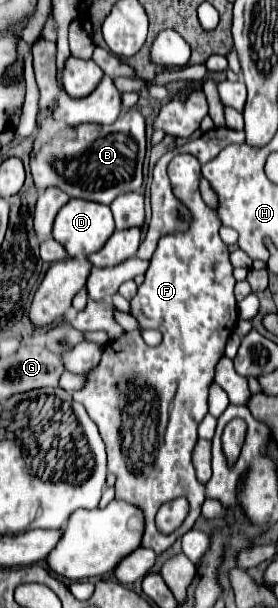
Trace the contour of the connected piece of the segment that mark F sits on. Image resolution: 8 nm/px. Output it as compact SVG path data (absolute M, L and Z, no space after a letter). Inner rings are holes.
M176 154L168 164L168 176L176 198L182 200L182 204L188 204L192 222L186 232L166 234L158 242L144 274L144 282L130 300L130 314L138 320L138 330L124 332L120 338L108 342L98 366L86 372L84 386L72 392L72 398L86 408L106 444L107 470L116 476L116 500L124 500L142 510L142 546L156 554L162 554L176 538L192 530L200 516L202 502L206 500L204 484L198 482L192 466L192 448L198 440L198 424L208 414L206 398L214 380L214 366L224 356L226 340L238 320L234 300L236 280L232 276L230 252L218 236L222 222L218 214L204 204L198 190L202 176L200 162L190 154ZM146 328L154 328L162 334L162 342L158 346L148 346L142 340L142 330ZM168 392L174 392L172 414L170 408L164 408L164 396L168 396ZM164 412L168 412L168 424L160 438L160 416L164 416ZM120 434L124 436L124 444ZM152 460L156 460L154 466ZM178 496L186 496L190 500L190 514L182 528L164 536L156 530L154 516L164 502Z

